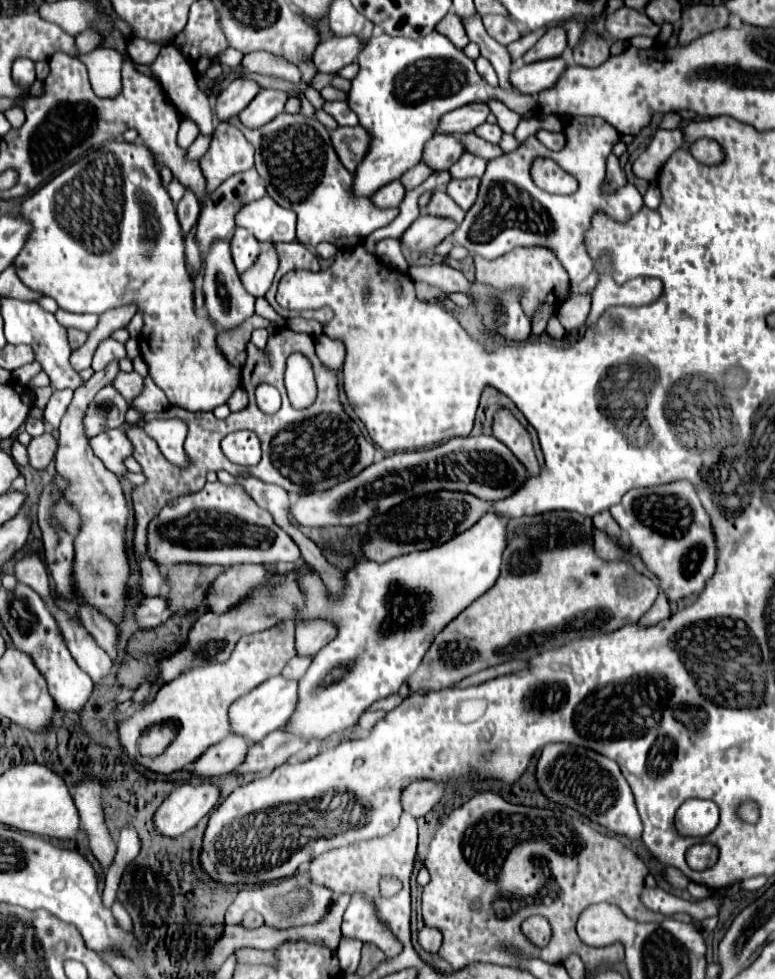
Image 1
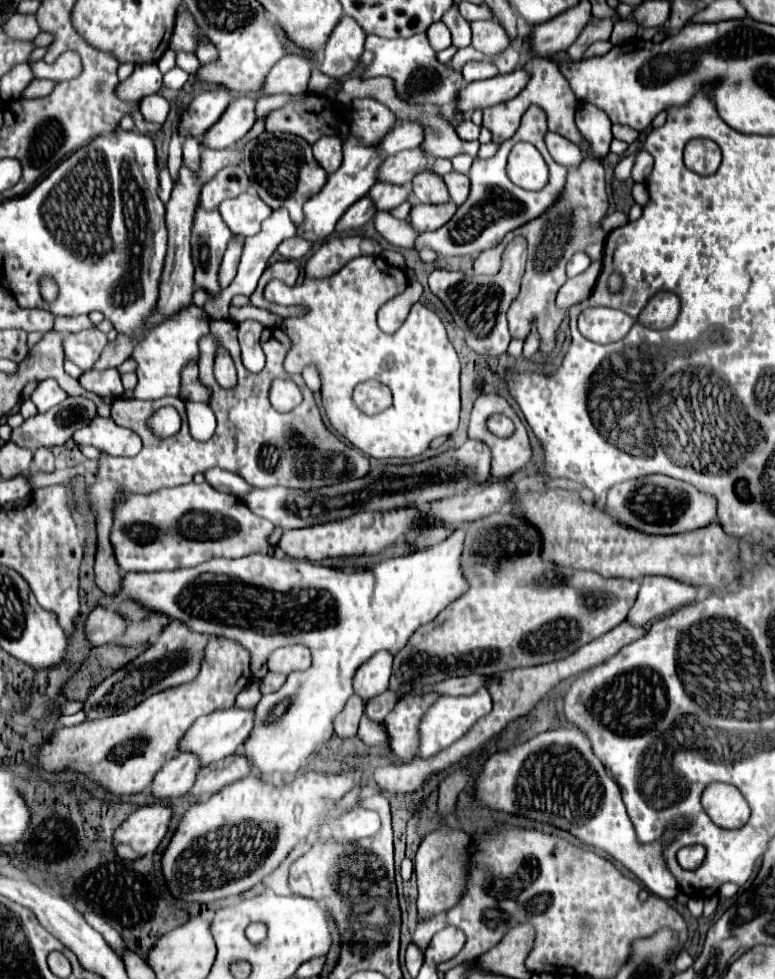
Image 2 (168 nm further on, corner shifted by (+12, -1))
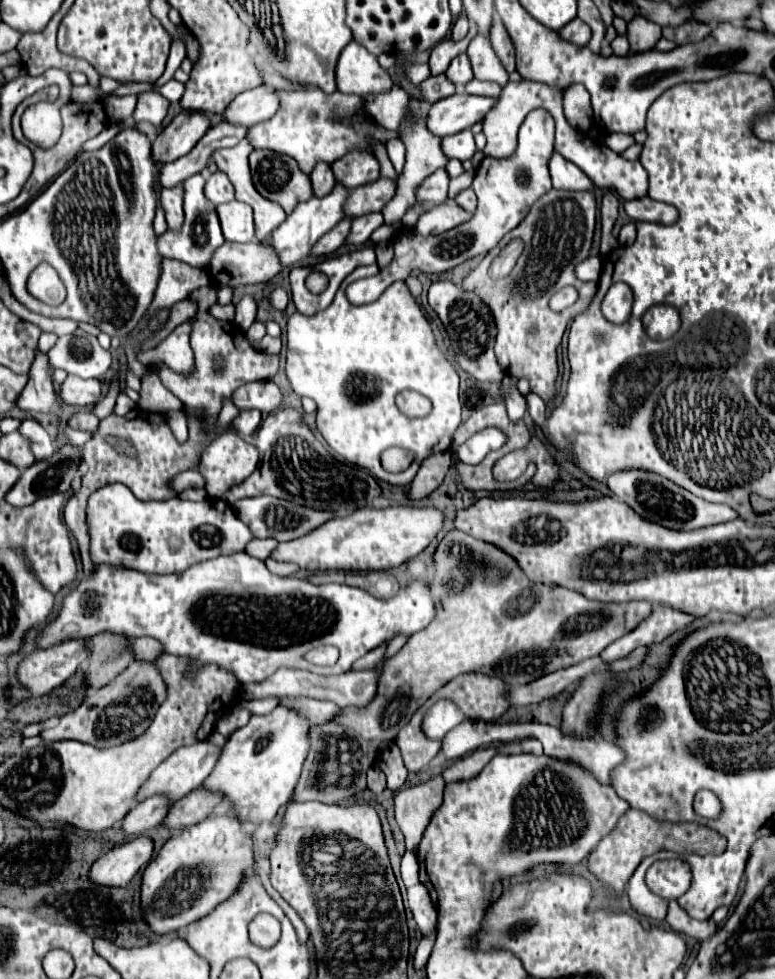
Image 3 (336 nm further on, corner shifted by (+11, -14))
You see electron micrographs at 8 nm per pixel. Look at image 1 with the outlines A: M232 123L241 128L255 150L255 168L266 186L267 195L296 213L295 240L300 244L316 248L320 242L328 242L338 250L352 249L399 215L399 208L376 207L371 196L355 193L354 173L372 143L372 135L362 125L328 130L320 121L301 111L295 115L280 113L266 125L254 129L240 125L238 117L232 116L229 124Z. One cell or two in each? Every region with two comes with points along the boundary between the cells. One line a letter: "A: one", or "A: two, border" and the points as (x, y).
A: two, border (330, 130), (329, 137), (337, 157), (341, 164), (353, 174)

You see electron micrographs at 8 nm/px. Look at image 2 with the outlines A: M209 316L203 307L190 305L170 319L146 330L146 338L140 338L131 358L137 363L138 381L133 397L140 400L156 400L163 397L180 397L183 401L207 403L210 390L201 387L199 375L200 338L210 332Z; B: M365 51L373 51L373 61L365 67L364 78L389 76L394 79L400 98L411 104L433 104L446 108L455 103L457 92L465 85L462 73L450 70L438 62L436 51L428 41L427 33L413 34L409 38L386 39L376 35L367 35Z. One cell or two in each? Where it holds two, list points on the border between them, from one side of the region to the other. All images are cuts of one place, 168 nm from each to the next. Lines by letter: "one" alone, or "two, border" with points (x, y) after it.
A: two, border (197, 362), (190, 360), (181, 368), (179, 395)
B: one

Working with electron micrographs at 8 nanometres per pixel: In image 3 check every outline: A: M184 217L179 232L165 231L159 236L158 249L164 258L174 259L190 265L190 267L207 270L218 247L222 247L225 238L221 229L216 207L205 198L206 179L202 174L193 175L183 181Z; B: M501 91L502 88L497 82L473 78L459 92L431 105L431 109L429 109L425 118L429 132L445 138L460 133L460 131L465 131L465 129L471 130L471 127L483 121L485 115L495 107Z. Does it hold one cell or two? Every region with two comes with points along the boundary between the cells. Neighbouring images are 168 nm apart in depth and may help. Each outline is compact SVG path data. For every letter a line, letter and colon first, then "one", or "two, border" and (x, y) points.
A: one
B: two, border (461, 90), (471, 94), (497, 98)

